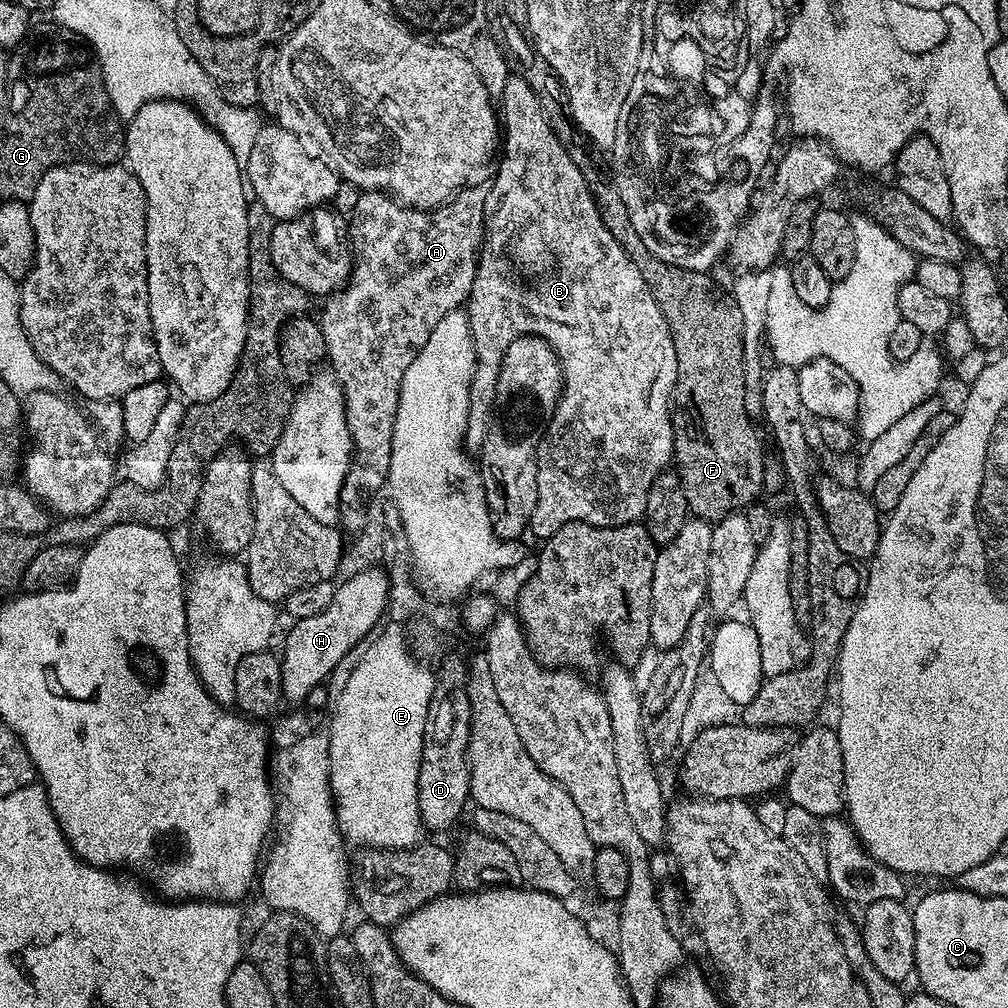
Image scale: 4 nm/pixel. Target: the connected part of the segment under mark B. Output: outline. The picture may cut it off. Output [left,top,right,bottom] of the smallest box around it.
[464,74,678,538]

